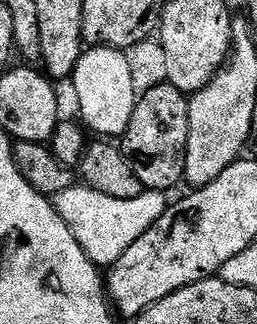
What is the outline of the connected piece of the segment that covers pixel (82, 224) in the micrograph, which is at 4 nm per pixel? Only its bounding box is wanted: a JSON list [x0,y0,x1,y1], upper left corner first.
[55,186,149,270]

